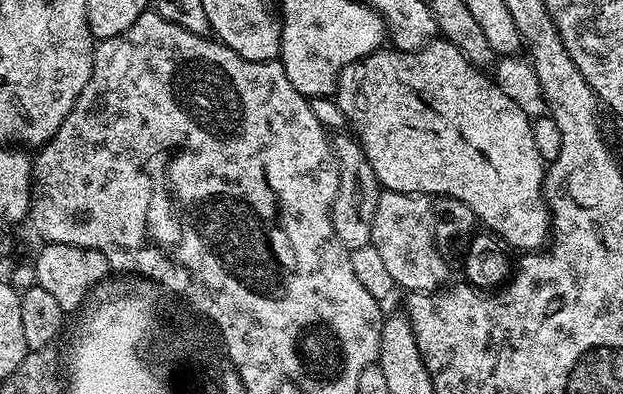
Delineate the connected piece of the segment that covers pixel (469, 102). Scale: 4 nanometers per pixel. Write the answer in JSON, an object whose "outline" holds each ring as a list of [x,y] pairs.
{"outline":[[[445,40],[429,42],[415,51],[383,48],[344,68],[338,77],[336,101],[349,129],[362,143],[383,190],[464,200],[475,219],[507,247],[537,252],[552,234],[550,209],[542,194],[547,163],[536,148],[536,140],[532,140],[532,118],[504,94],[495,79],[493,82],[486,77],[490,76],[464,60],[461,52]]]}

